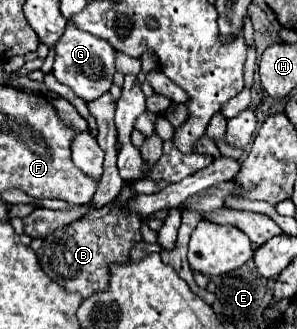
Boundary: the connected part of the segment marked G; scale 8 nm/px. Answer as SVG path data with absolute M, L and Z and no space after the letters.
M68 20L64 36L56 44L56 62L52 74L58 78L58 82L70 86L82 100L96 100L112 86L112 76L116 72L114 54L116 50L106 40L100 40L88 32L80 32L80 28Z

